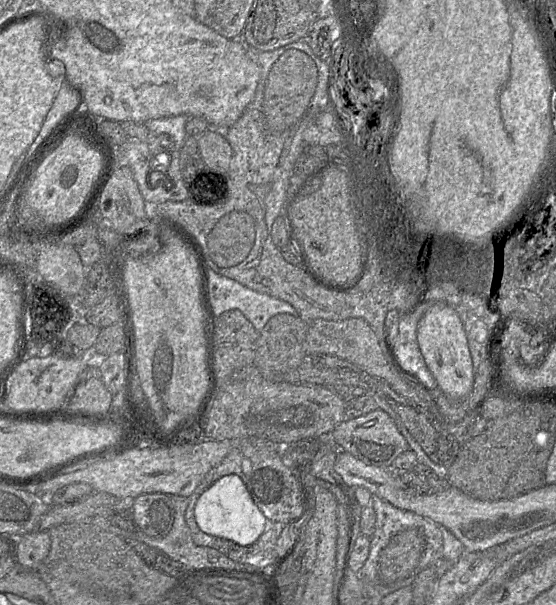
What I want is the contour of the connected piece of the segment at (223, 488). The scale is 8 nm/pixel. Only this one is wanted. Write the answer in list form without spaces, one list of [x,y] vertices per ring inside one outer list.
[[[235,474],[221,477],[200,495],[194,507],[194,516],[204,533],[241,546],[248,546],[257,541],[266,524],[266,517],[255,504],[242,479]]]

